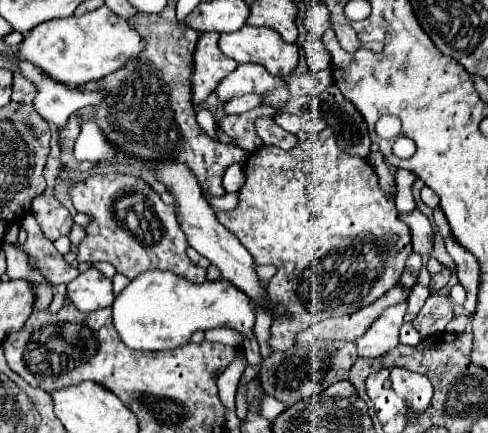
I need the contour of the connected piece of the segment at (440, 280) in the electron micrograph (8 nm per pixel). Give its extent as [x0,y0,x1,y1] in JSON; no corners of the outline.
[429,269,451,293]

